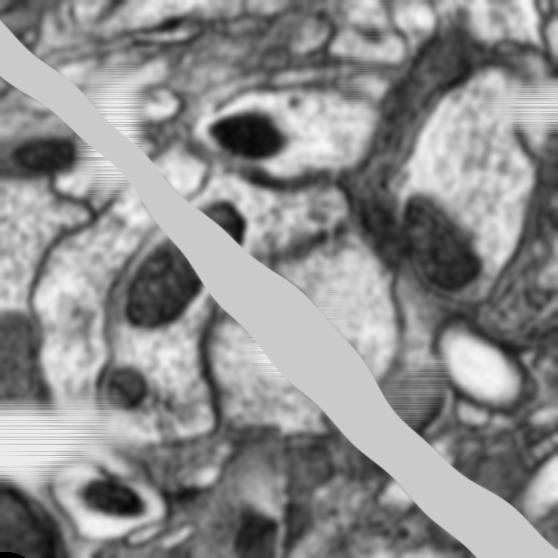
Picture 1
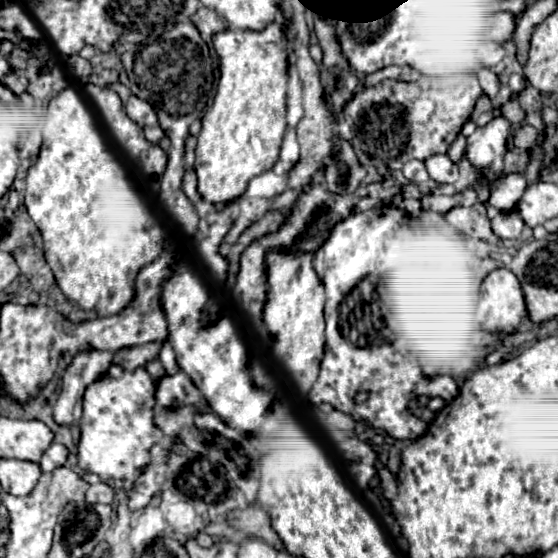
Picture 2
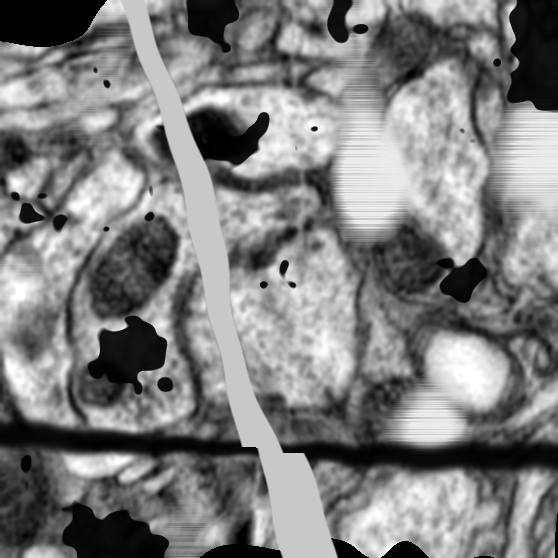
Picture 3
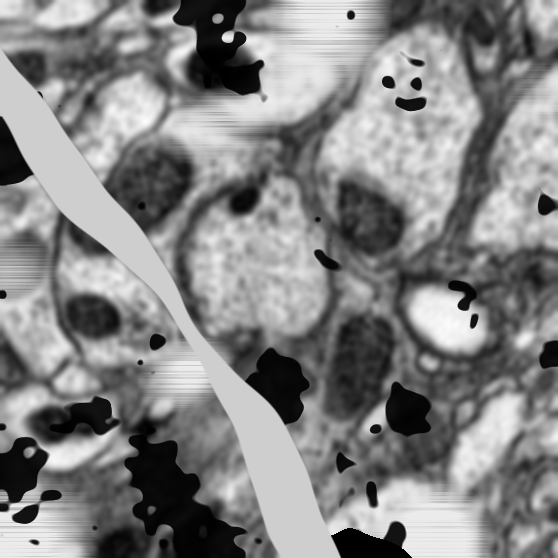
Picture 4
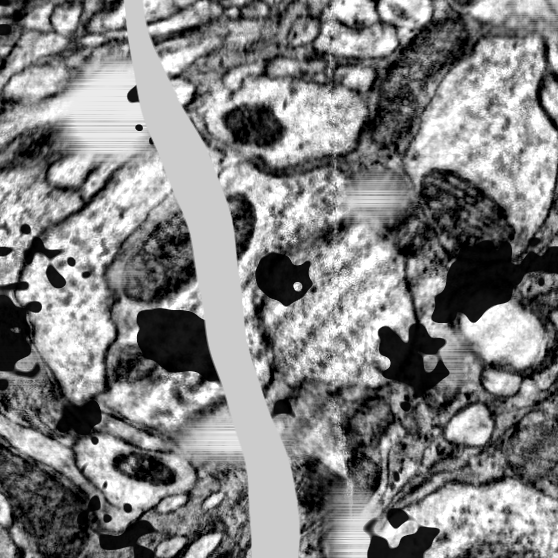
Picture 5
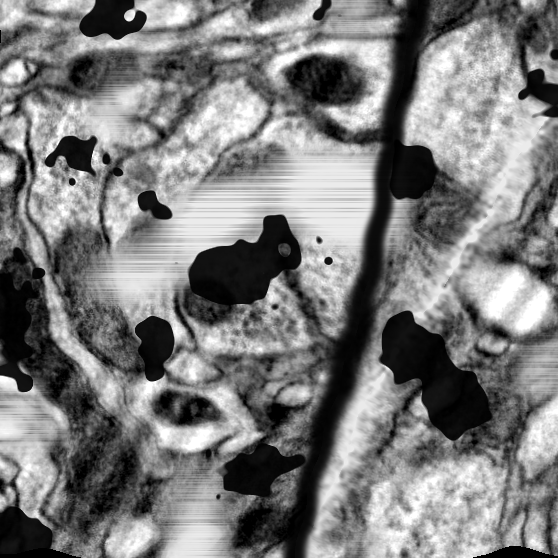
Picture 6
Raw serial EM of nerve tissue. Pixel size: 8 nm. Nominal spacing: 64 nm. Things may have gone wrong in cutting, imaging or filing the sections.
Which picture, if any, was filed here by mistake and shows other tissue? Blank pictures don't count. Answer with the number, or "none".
2

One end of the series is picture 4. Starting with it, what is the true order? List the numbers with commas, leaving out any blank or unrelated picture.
4, 6, 3, 1, 5

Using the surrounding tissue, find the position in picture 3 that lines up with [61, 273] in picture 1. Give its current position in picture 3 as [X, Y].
[19, 280]

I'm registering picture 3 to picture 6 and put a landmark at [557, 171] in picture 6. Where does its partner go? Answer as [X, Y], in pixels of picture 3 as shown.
[496, 237]

